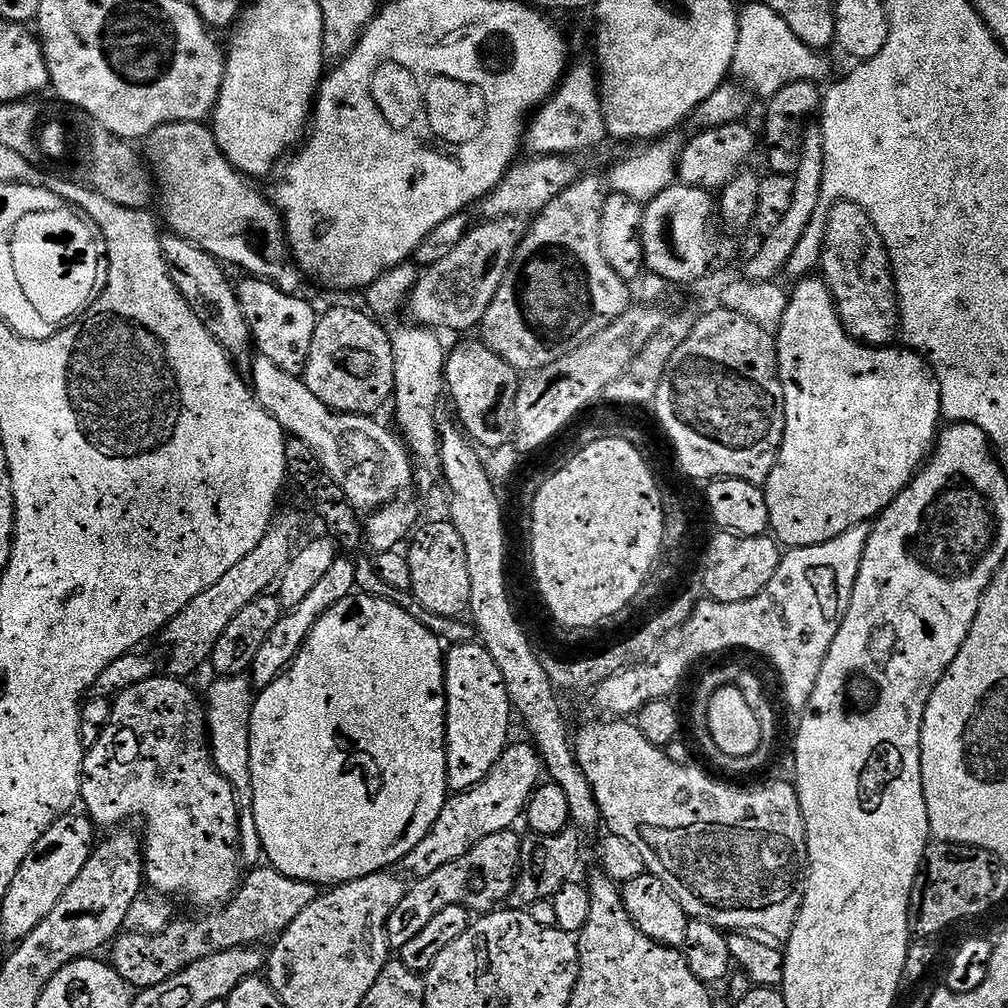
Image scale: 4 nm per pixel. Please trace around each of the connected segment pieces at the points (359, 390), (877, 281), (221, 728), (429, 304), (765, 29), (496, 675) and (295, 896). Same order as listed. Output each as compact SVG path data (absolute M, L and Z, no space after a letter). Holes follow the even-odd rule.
M329 307L317 319L314 330L314 342L310 346L310 358L302 373L302 379L311 393L336 413L348 413L356 416L376 414L384 403L393 399L394 386L394 350L392 336L383 328L379 319L365 311Z
M839 201L825 221L821 273L837 306L840 324L857 343L867 347L889 345L899 329L895 277L884 240L869 216L848 201Z
M225 676L213 679L206 696L206 732L210 737L212 761L216 768L234 786L251 785L250 774L250 718L254 685L251 679L244 676ZM212 736L212 741L211 741Z
M513 218L510 220L484 222L481 223L481 228L473 227L469 231L468 237L448 257L442 258L442 262L438 262L435 268L425 271L417 279L416 288L413 290L412 295L408 297L406 305L406 312L412 315L411 323L433 330L449 328L452 332L464 332L467 328L474 327L475 324L477 327L483 321L490 302L494 302L494 298L504 281L504 276L515 261L522 239L520 224L521 221L519 219Z
M763 2L748 4L738 12L738 46L734 50L731 75L749 93L771 98L794 82L821 82L828 76L828 64L819 51L808 48L790 30L790 26Z
M480 642L453 643L447 649L444 692L448 695L448 787L472 788L487 776L510 743L511 698L497 663Z
M271 866L263 867L254 869L249 876L247 873L241 879L240 889L227 904L207 914L200 914L197 920L173 919L164 926L169 928L162 929L157 936L128 931L117 936L110 945L110 963L116 973L133 989L153 988L210 954L256 946L267 936L279 937L288 929L290 922L294 922L294 918L298 918L298 914L302 914L302 910L316 900L318 888L304 880L290 878Z

